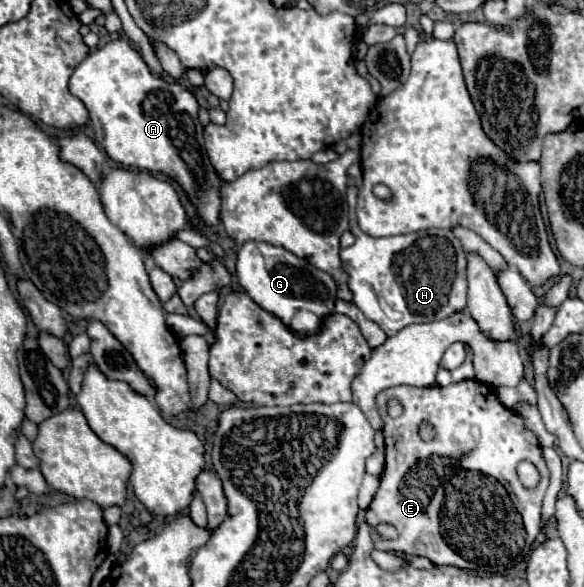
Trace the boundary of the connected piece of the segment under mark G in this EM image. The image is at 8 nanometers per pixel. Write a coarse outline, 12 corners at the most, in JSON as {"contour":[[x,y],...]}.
{"contour":[[242,244],[236,276],[286,324],[334,310],[334,280],[280,246]]}

